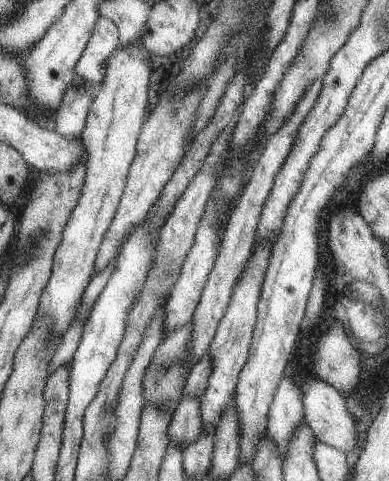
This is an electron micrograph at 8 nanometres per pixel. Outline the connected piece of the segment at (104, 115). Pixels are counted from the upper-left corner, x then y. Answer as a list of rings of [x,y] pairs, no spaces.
[[[143,37],[142,39],[138,38],[130,45],[120,45],[112,54],[106,75],[97,87],[89,111],[87,126],[80,137],[89,153],[88,175],[86,176],[85,186],[82,188],[81,199],[66,224],[61,246],[58,247],[55,254],[53,274],[45,293],[42,294],[41,307],[38,313],[38,316],[53,319],[53,337],[64,335],[76,318],[86,288],[96,273],[97,253],[101,250],[101,243],[105,241],[106,232],[110,229],[114,216],[121,205],[122,196],[125,194],[129,182],[129,173],[137,157],[137,145],[148,113],[148,85],[150,85],[150,75],[152,75],[151,53],[144,52],[146,49],[140,47],[140,40],[143,42]]]

